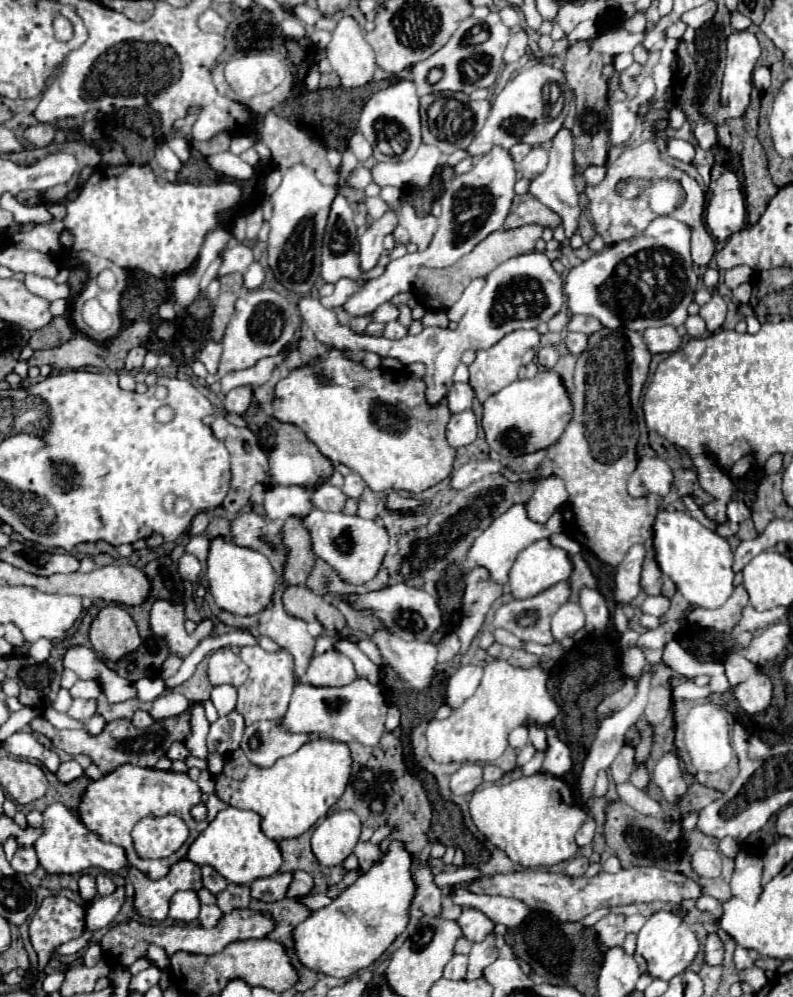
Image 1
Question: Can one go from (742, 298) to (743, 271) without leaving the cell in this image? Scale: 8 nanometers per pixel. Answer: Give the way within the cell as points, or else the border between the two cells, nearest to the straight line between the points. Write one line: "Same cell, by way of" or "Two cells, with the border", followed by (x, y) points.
Two cells, with the border (729, 292), (731, 290), (737, 289), (738, 286), (742, 285), (743, 283), (752, 282)

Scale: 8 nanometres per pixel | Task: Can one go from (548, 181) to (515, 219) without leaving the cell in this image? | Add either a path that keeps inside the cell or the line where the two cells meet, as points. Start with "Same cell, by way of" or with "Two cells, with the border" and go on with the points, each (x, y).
Two cells, with the border (529, 192), (534, 197), (537, 197), (540, 203), (551, 209), (551, 212), (558, 213), (561, 217), (561, 225)

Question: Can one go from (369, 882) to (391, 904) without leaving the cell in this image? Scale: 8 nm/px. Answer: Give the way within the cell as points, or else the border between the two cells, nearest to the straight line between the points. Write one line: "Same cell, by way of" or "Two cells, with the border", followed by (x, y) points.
Same cell, by way of (380, 895)

